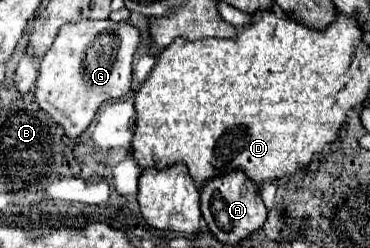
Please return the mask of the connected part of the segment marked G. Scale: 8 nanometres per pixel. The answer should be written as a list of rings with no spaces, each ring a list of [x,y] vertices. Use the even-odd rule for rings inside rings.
[[[81,19],[65,23],[51,49],[41,59],[35,101],[69,137],[81,135],[101,103],[121,99],[131,89],[131,61],[139,43],[141,33],[129,21]]]

